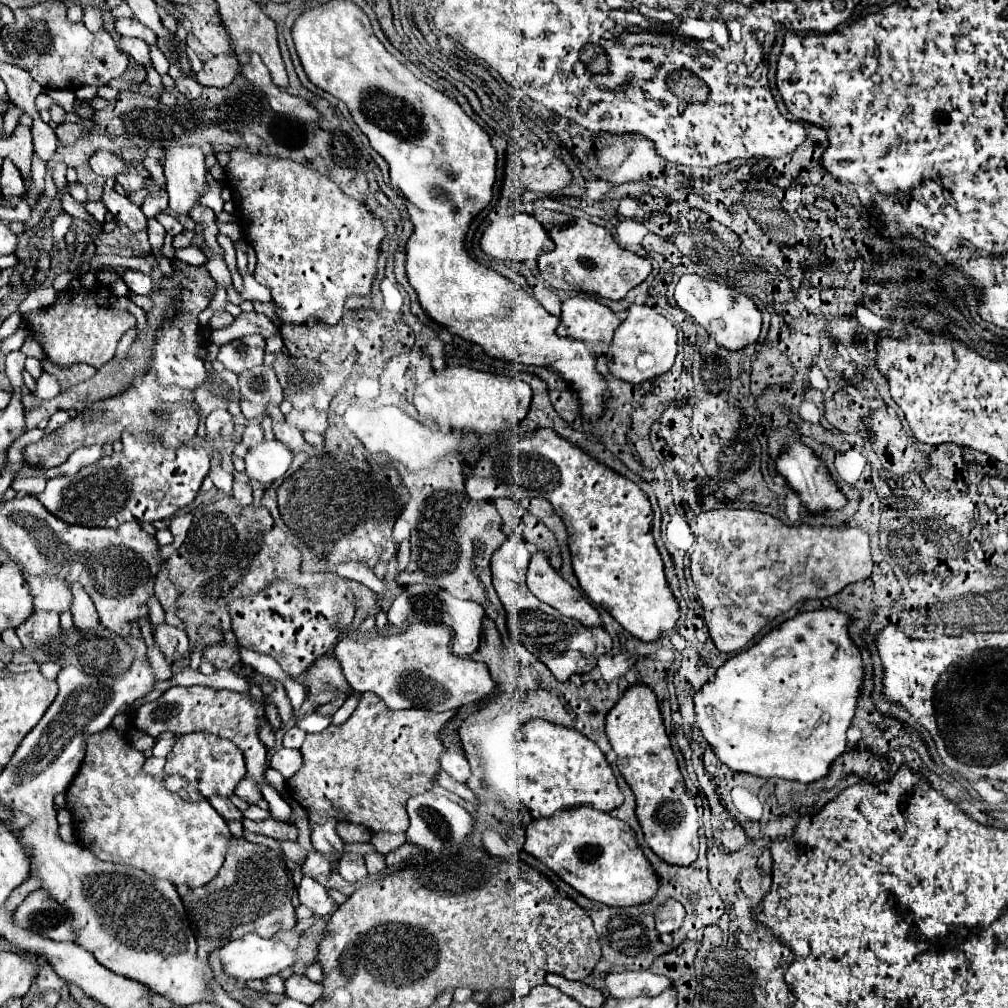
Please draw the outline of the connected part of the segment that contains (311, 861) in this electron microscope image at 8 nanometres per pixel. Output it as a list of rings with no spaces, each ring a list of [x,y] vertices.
[[[311,850],[309,856],[307,856],[307,860],[305,860],[305,864],[301,866],[301,870],[303,870],[305,876],[315,878],[315,876],[319,876],[319,874],[329,874],[329,872],[333,870],[335,862],[337,862],[337,860],[335,860],[333,856],[327,856],[327,854],[323,854],[323,852]]]

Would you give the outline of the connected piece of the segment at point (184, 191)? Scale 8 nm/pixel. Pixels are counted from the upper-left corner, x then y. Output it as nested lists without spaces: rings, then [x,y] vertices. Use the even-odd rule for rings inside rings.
[[[167,146],[165,148],[165,178],[169,208],[179,214],[189,214],[197,204],[205,184],[205,156],[199,146]]]

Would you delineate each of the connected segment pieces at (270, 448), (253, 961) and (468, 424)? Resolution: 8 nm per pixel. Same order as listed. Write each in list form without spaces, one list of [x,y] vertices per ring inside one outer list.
[[[281,440],[261,442],[259,446],[247,452],[245,472],[249,478],[261,484],[271,484],[287,472],[287,468],[291,466],[291,460],[293,460],[293,452]]]
[[[291,930],[275,934],[271,940],[265,940],[257,934],[245,934],[239,940],[231,940],[221,948],[221,962],[227,966],[227,972],[241,978],[241,980],[265,980],[269,976],[275,976],[287,968],[293,968],[297,962],[296,948],[299,945],[299,937]]]
[[[447,366],[445,370],[433,372],[413,396],[413,404],[419,414],[449,424],[453,430],[471,430],[495,434],[517,426],[529,412],[531,386],[523,380],[481,372],[465,366]]]

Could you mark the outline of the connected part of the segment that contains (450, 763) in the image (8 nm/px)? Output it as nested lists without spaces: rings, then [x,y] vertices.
[[[449,750],[443,752],[439,756],[439,764],[441,764],[441,770],[447,772],[457,782],[465,782],[469,778],[469,764],[465,756],[459,752],[449,752]]]

